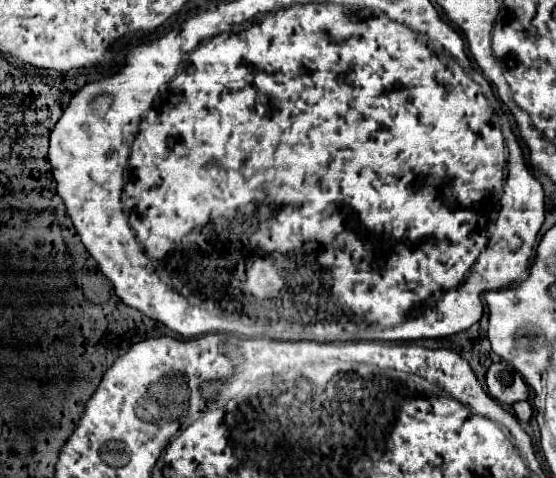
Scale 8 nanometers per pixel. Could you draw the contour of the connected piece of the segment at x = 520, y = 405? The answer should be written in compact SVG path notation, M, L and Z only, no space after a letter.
M517 402L513 404L513 410L515 410L515 416L521 420L521 422L529 422L531 414L533 414L533 408L529 402Z

